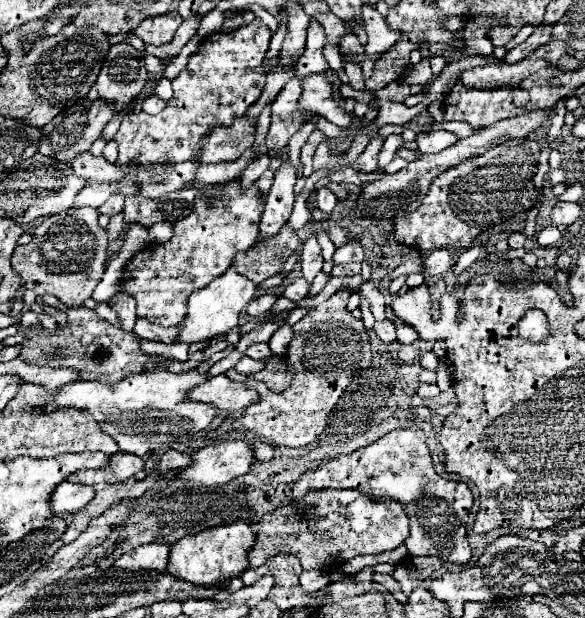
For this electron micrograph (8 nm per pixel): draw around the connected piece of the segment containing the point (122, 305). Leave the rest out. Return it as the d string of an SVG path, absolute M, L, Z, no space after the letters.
M118 289L116 295L108 301L108 305L120 315L122 329L132 331L134 329L134 321L136 321L136 301L132 299L132 295L128 295L122 289Z

